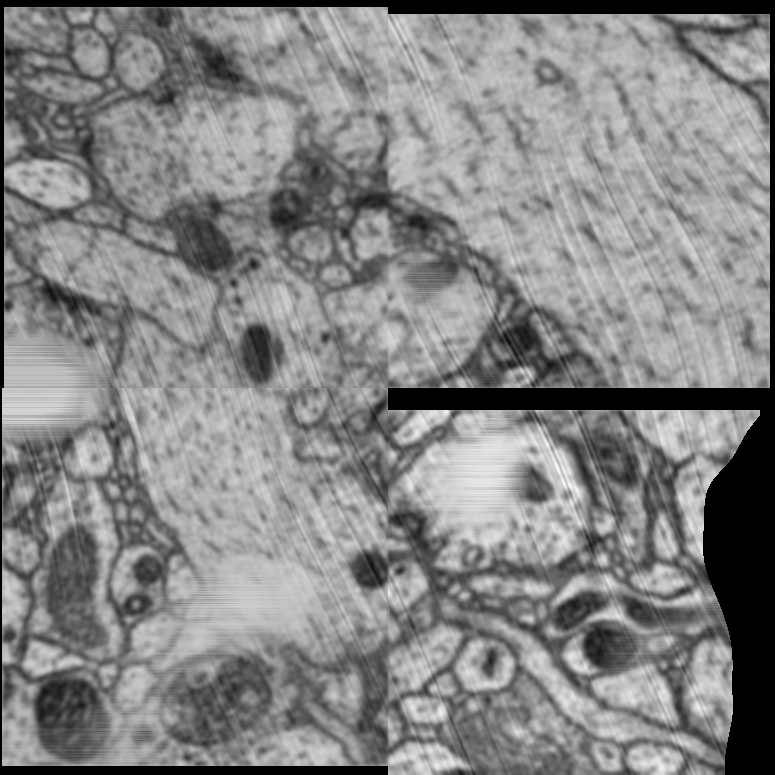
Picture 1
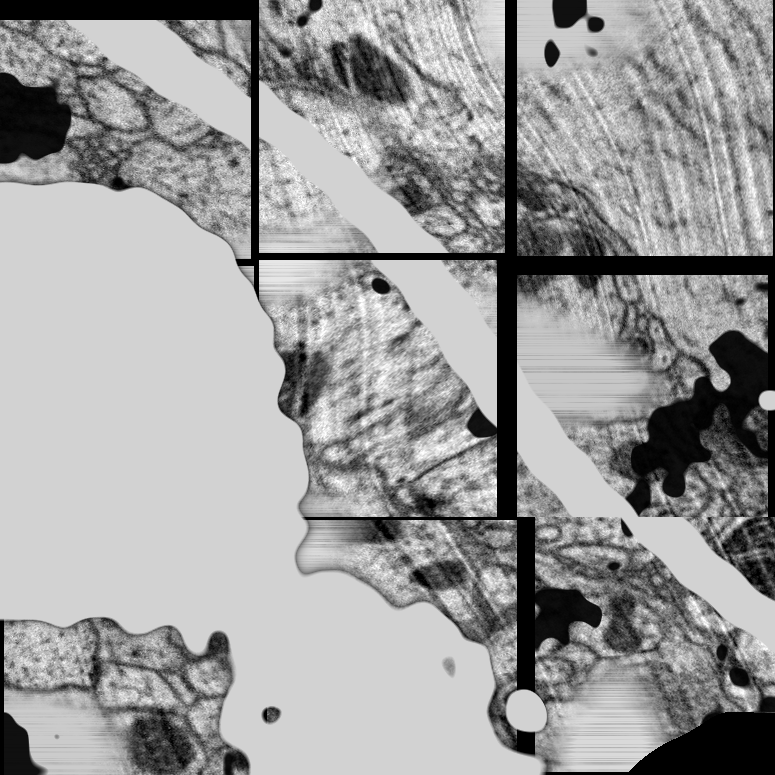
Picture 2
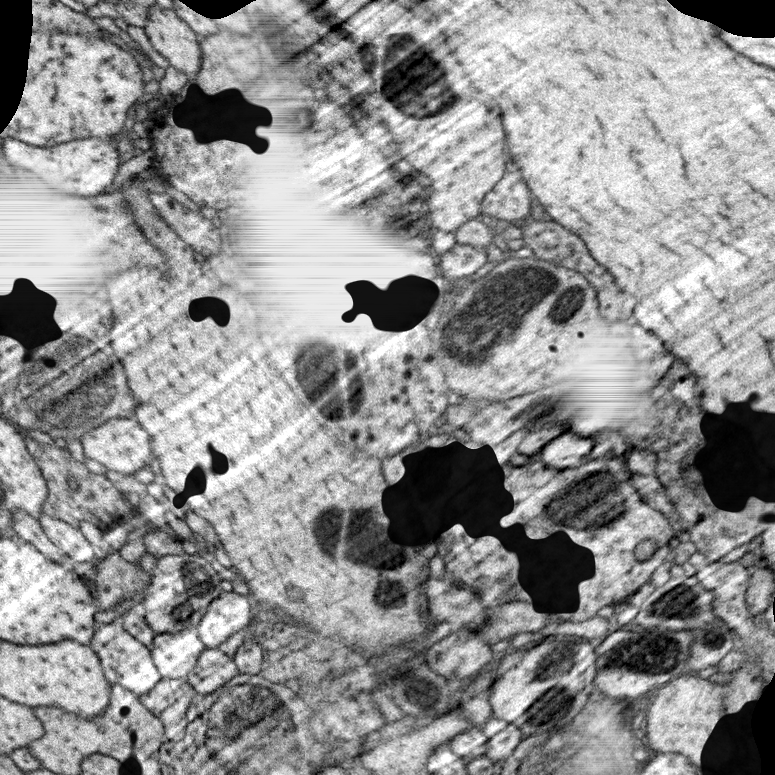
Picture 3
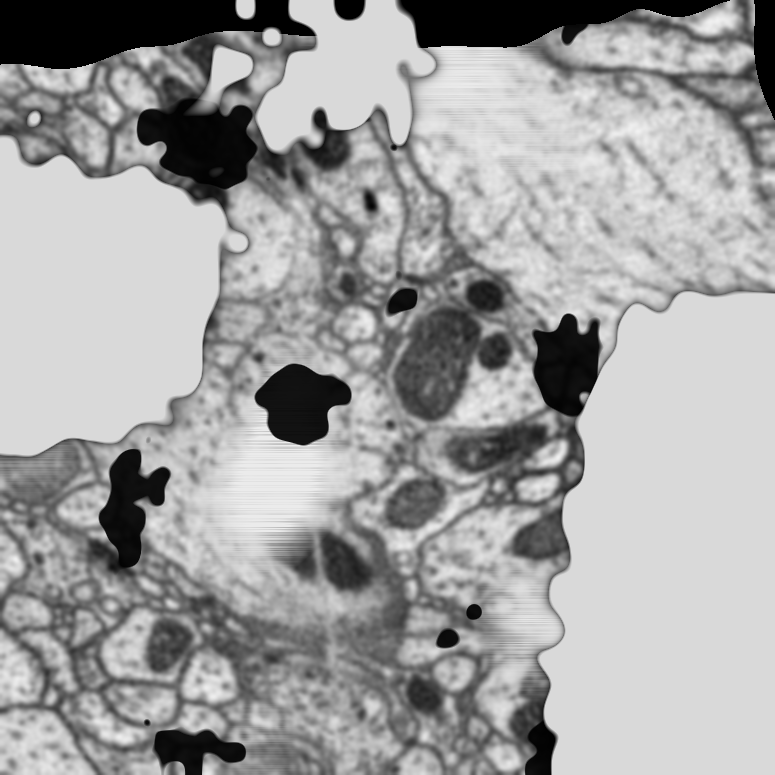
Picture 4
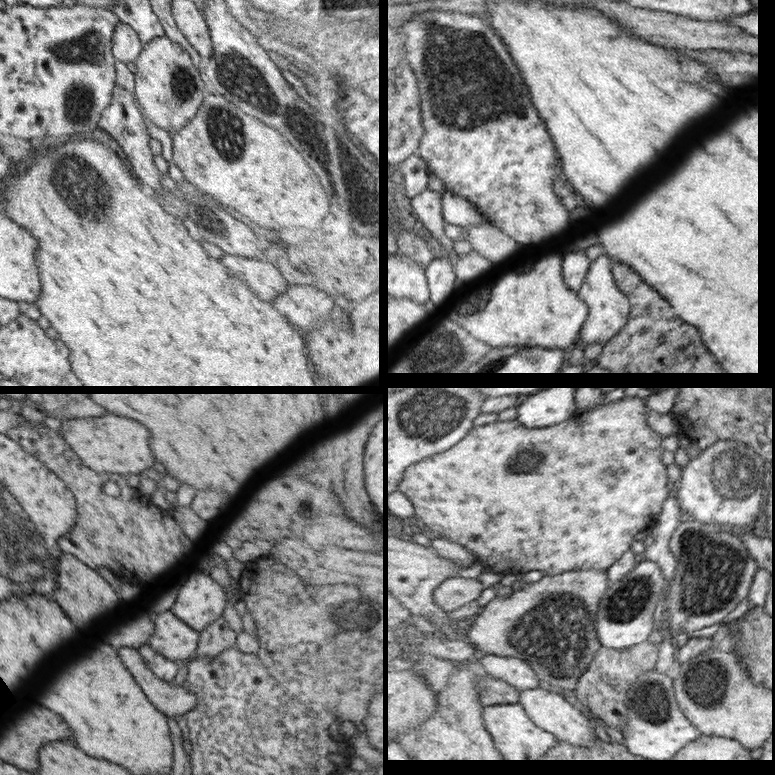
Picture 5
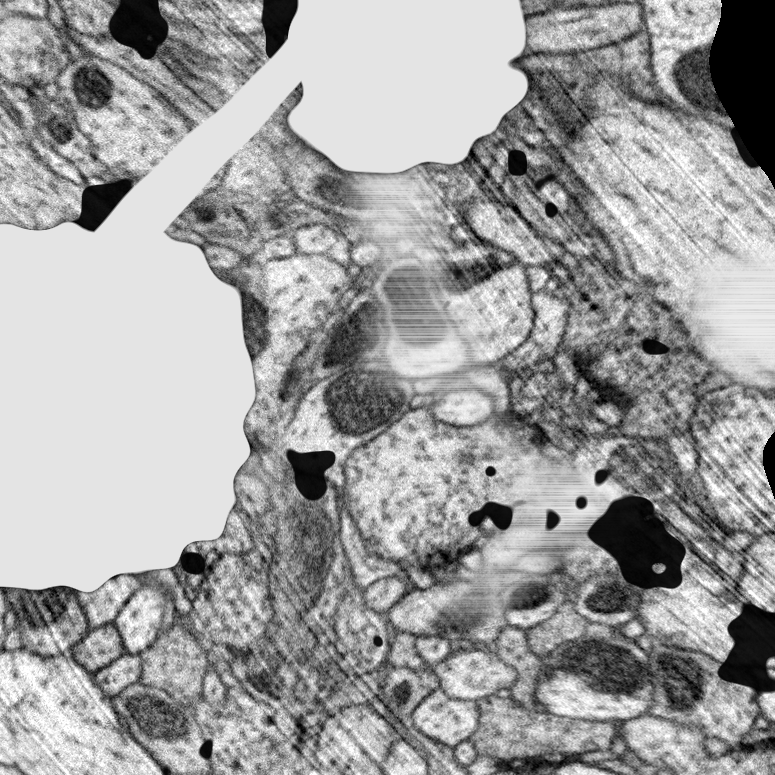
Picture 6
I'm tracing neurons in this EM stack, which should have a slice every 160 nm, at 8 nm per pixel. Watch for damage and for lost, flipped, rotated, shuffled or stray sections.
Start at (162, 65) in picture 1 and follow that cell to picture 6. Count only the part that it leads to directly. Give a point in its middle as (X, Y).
(26, 51)

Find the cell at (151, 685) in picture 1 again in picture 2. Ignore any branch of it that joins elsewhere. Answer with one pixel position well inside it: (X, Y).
(212, 718)

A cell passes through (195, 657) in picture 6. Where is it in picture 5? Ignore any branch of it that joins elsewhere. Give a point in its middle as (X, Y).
(211, 642)

